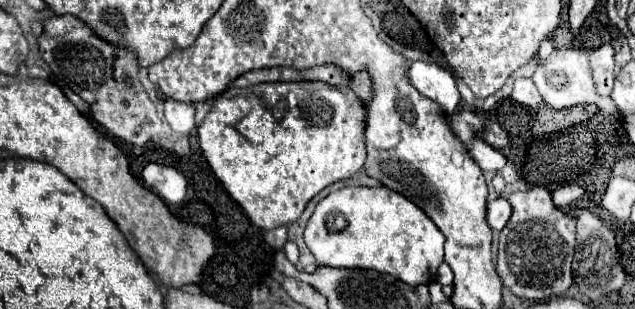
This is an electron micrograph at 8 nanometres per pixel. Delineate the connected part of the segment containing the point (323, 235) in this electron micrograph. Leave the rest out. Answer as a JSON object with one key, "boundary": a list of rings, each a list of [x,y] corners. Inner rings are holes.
{"boundary":[[[349,186],[337,192],[331,192],[325,200],[321,200],[305,226],[305,244],[317,258],[321,266],[333,268],[361,268],[361,270],[377,270],[381,274],[391,274],[395,280],[419,286],[429,284],[437,276],[437,268],[443,262],[443,242],[445,236],[435,228],[431,218],[411,204],[405,196],[395,194],[389,188],[367,188],[367,186]]]}

